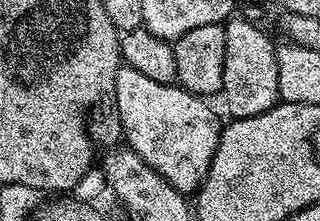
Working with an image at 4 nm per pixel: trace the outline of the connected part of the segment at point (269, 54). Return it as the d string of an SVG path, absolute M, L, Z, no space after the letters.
M250 22L225 23L228 48L224 52L222 94L234 118L252 118L278 105L278 55L276 42Z

